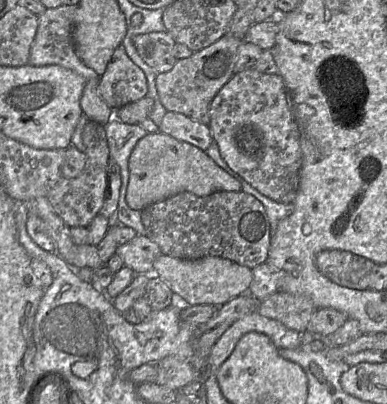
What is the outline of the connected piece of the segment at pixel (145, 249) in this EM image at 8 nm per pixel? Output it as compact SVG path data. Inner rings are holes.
M137 235L131 241L118 245L116 252L126 267L136 275L153 274L154 261L162 254L159 246L147 236Z

